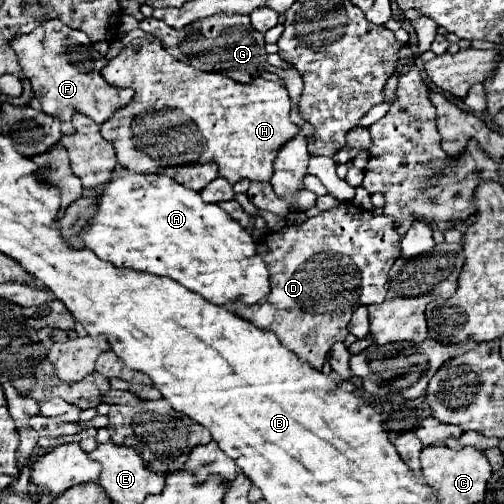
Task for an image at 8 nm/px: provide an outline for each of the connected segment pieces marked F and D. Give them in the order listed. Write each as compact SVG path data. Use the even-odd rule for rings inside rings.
M49 20L43 26L37 26L31 34L21 34L11 40L11 48L19 56L23 74L29 78L35 98L41 102L45 114L61 120L63 134L75 132L71 124L71 116L75 112L89 116L97 124L103 124L109 120L109 116L113 116L113 112L117 112L117 108L123 108L133 98L133 90L119 90L105 82L99 70L107 64L107 60L93 48L85 34L77 34L61 22L55 30L51 30ZM77 34L79 42L75 40Z
M341 202L339 206L325 210L303 224L287 224L279 232L265 234L265 238L257 244L257 250L271 272L271 294L255 306L231 302L229 308L237 316L253 322L257 328L275 332L285 348L297 354L311 368L321 370L331 346L345 340L347 322L351 320L353 310L357 306L381 304L385 300L387 274L393 262L401 256L401 238L389 216L377 216L351 202Z

